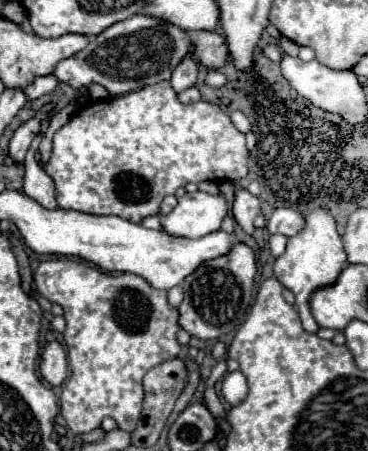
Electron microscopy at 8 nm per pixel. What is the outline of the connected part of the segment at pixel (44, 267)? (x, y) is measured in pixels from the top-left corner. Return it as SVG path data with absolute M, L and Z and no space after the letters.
M44 260L34 272L34 282L38 292L54 300L64 308L66 330L64 342L68 348L68 362L72 376L64 384L60 394L60 414L66 420L68 428L74 434L86 434L94 428L100 428L102 418L110 416L118 422L118 426L126 432L136 428L142 408L142 376L166 362L174 360L180 352L180 344L176 342L178 326L178 310L172 308L166 300L166 290L154 290L146 280L134 274L104 274L98 268L78 264L74 260Z

